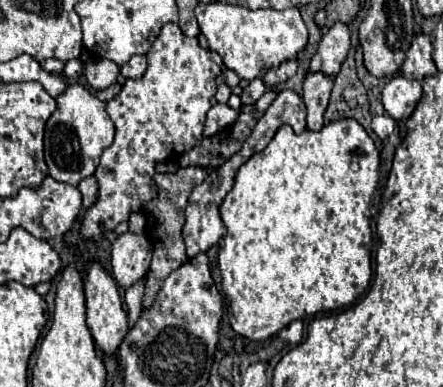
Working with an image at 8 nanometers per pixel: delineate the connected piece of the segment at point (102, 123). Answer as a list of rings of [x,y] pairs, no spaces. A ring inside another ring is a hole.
[[[69,85],[65,93],[57,97],[57,109],[45,125],[45,161],[49,167],[49,175],[55,181],[77,185],[81,179],[95,173],[99,157],[103,149],[111,145],[113,135],[115,127],[113,121],[107,117],[105,103],[91,95],[83,85]],[[91,155],[97,155],[97,165]]]

